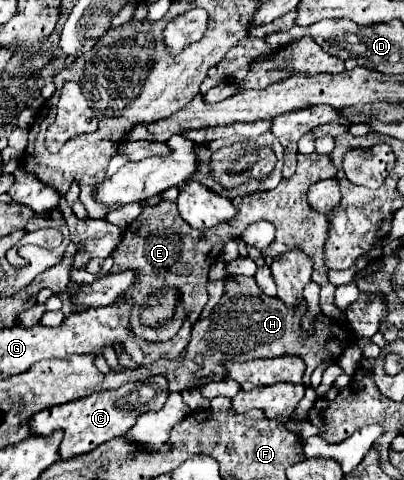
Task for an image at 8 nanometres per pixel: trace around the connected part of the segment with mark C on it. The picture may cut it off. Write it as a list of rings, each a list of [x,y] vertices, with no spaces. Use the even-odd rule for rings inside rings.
[[[149,376],[141,382],[129,382],[117,390],[95,392],[95,396],[87,396],[85,400],[73,400],[71,404],[59,404],[55,408],[47,408],[37,412],[31,418],[31,432],[37,436],[49,436],[53,430],[63,428],[65,436],[59,446],[61,458],[73,458],[77,454],[91,452],[95,446],[125,436],[127,430],[135,424],[139,414],[161,410],[169,396],[169,382],[165,376]]]

